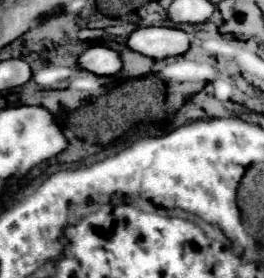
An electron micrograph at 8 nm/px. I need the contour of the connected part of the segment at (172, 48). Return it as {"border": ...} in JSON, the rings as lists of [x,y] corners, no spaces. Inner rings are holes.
{"border":[[[144,27],[128,37],[128,47],[152,59],[166,59],[188,51],[190,41],[182,29],[172,27]]]}

